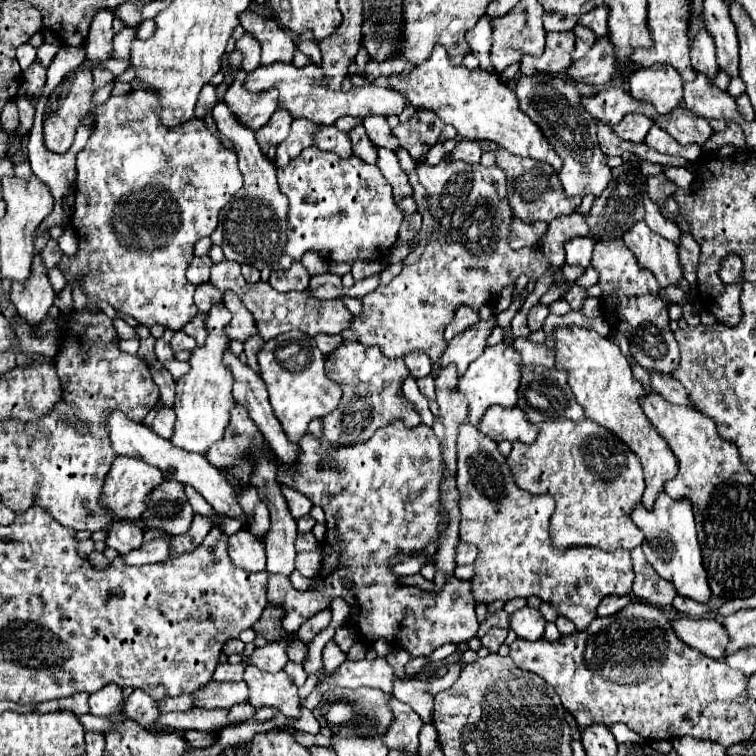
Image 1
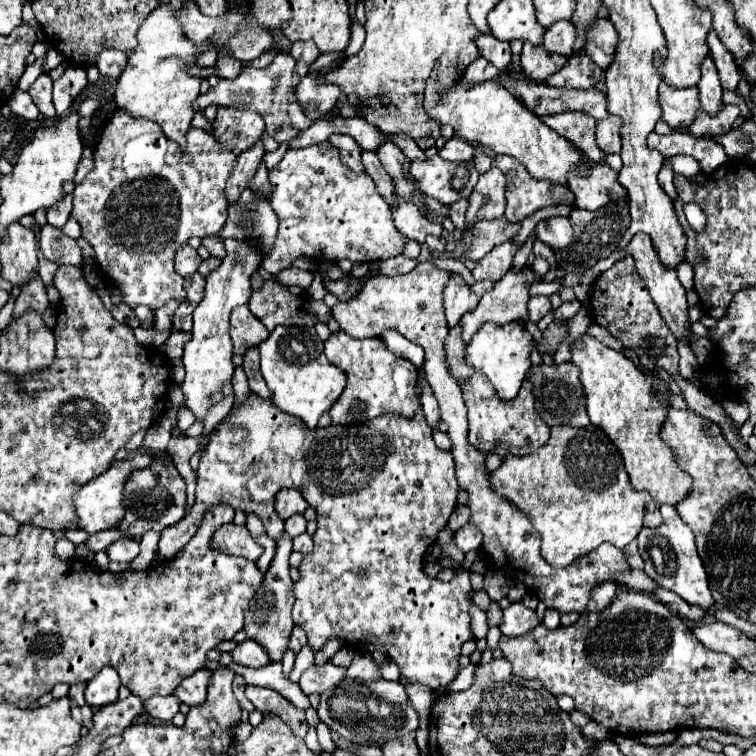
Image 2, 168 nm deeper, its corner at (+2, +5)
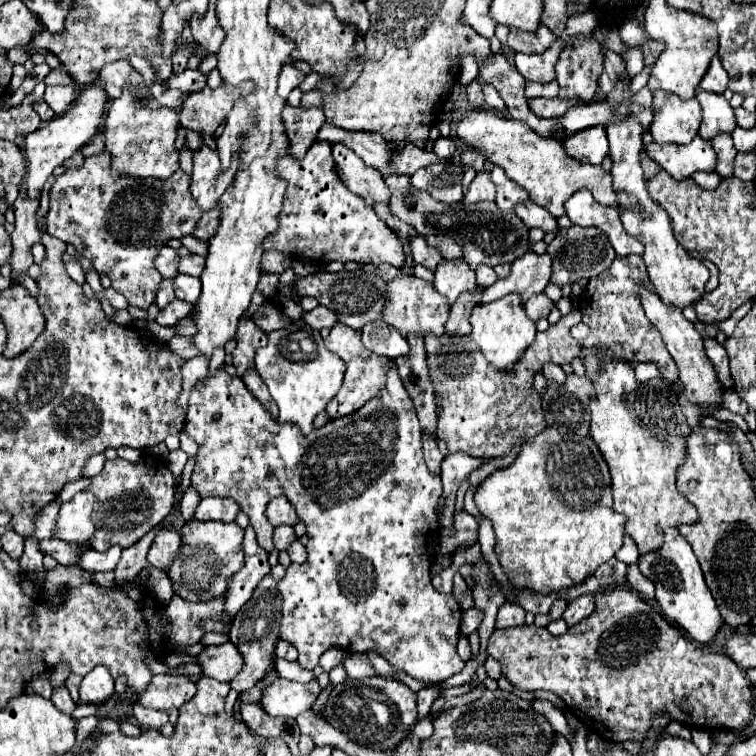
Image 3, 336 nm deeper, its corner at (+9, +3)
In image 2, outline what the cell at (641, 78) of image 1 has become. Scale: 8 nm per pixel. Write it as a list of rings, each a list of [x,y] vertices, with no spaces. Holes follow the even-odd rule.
[[[667,83],[659,85],[659,105],[663,109],[661,121],[665,121],[671,129],[685,127],[695,121],[701,105],[699,105],[699,93],[697,87],[689,89],[675,89]]]

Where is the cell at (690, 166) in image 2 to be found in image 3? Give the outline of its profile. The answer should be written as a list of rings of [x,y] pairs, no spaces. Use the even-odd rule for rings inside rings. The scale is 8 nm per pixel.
[[[714,171],[712,173],[694,173],[692,181],[696,181],[704,189],[716,189],[720,183],[720,177]]]

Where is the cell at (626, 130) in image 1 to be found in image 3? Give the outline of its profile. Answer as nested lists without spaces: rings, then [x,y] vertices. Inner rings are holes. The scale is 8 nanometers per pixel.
[[[594,125],[584,131],[578,131],[576,135],[570,135],[564,141],[564,147],[568,155],[572,155],[582,163],[600,165],[604,157],[608,157],[608,139],[604,135],[602,125]]]

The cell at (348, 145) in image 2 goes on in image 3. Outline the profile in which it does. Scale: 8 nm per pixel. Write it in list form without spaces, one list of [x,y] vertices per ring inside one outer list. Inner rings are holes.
[[[342,143],[332,145],[332,155],[340,179],[354,195],[360,195],[370,205],[376,201],[388,203],[388,187],[376,169],[368,167],[352,149]]]

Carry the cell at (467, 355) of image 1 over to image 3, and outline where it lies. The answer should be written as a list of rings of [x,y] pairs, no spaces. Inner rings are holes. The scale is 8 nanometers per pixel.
[[[526,253],[518,257],[512,263],[510,275],[504,279],[498,279],[494,285],[484,289],[480,303],[490,303],[496,301],[508,293],[516,293],[522,297],[522,303],[530,299],[536,293],[542,293],[544,287],[548,285],[550,279],[550,259],[548,255],[536,255],[536,253]]]

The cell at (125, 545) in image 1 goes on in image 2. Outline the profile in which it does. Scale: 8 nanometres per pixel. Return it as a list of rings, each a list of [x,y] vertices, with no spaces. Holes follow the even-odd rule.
[[[113,527],[113,529],[107,529],[107,531],[99,531],[95,535],[89,535],[87,541],[85,541],[85,545],[87,545],[87,549],[91,553],[97,553],[97,551],[107,549],[107,545],[111,545],[117,539],[125,539],[125,535],[123,535],[123,531],[119,531],[117,527]]]

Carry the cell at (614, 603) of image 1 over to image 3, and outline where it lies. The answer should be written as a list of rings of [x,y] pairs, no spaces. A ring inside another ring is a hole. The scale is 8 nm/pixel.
[[[586,593],[586,595],[580,595],[580,597],[576,597],[574,601],[570,601],[562,617],[564,617],[564,621],[566,621],[568,625],[574,625],[574,623],[578,623],[580,619],[588,617],[594,609],[596,609],[594,593]]]

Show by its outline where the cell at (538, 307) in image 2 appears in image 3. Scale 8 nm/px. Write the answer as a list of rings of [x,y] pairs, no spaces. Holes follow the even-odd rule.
[[[544,293],[532,295],[532,297],[526,301],[526,305],[524,305],[526,315],[528,315],[528,319],[532,319],[532,321],[538,321],[538,319],[542,319],[542,317],[548,317],[548,313],[550,313],[552,307],[554,307],[554,303],[552,303]]]

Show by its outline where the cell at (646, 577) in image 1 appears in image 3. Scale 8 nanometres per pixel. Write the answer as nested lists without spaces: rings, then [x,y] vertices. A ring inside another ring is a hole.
[[[624,535],[624,545],[622,545],[622,549],[616,553],[616,559],[624,561],[624,563],[628,563],[628,565],[632,565],[632,563],[638,561],[638,547],[636,547],[636,543],[632,543],[632,539],[630,539],[628,535]]]

